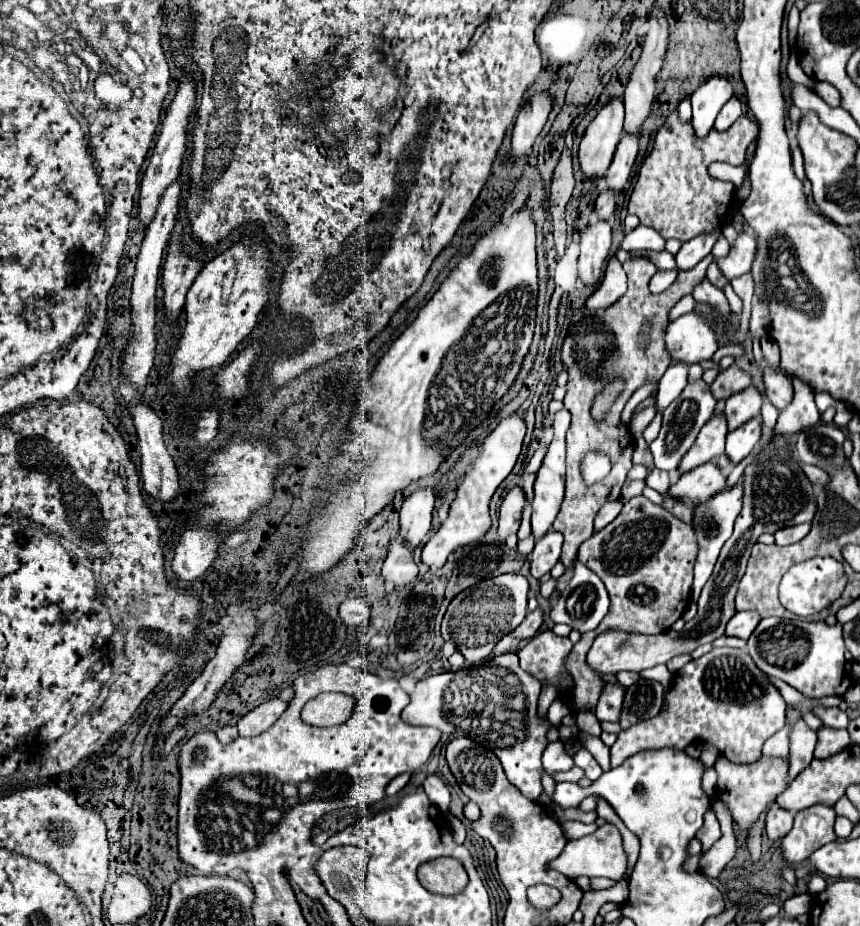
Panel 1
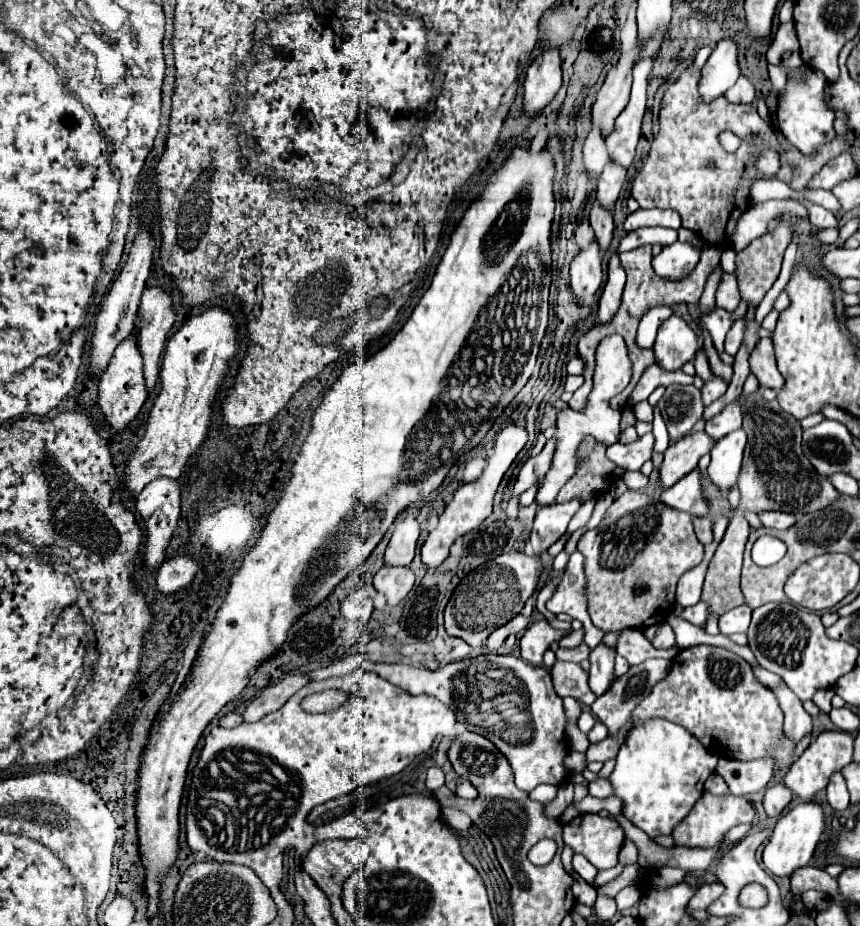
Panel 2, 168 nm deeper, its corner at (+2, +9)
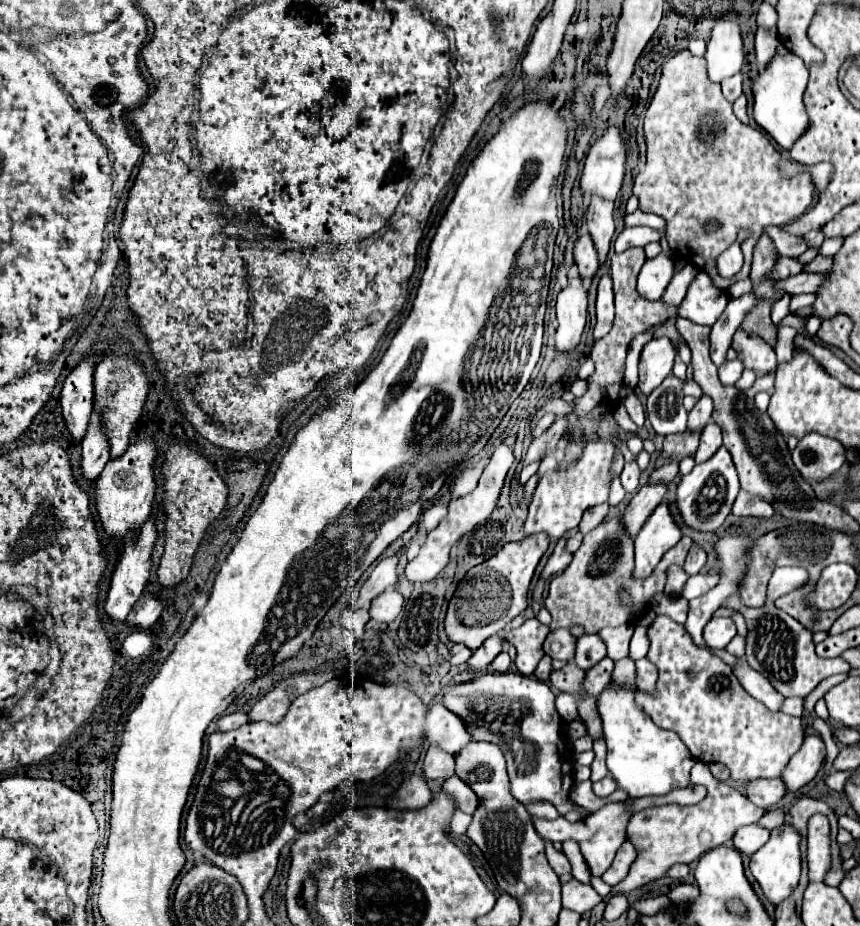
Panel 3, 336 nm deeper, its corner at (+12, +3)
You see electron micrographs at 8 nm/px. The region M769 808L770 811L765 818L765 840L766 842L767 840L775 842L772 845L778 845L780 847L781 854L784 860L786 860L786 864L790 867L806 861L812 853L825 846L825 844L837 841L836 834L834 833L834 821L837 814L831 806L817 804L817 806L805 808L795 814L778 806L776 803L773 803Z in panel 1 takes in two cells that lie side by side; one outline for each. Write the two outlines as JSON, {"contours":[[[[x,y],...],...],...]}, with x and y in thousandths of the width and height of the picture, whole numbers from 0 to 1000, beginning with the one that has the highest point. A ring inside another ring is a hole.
{"contours":[[[[902,867],[894,873],[895,876],[890,883],[888,903],[891,909],[895,907],[895,909],[901,909],[898,913],[905,913],[921,895],[924,880]]],[[[950,868],[923,880],[921,895],[905,910],[908,922],[919,936],[937,930],[959,911],[973,908],[970,900],[973,879],[969,871]]]]}

